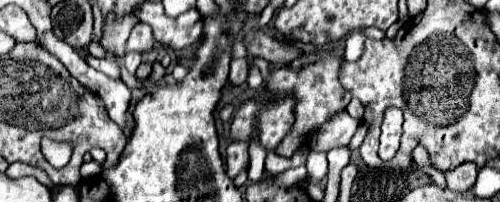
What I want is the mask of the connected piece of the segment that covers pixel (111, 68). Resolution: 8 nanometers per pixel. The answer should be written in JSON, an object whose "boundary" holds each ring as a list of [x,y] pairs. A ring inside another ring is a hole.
{"boundary":[[[84,55],[84,61],[86,61],[90,67],[94,67],[94,69],[98,69],[98,71],[110,75],[110,77],[118,77],[118,65],[116,65],[116,61],[110,59],[110,57],[98,59],[98,57],[92,57],[92,55]]]}

